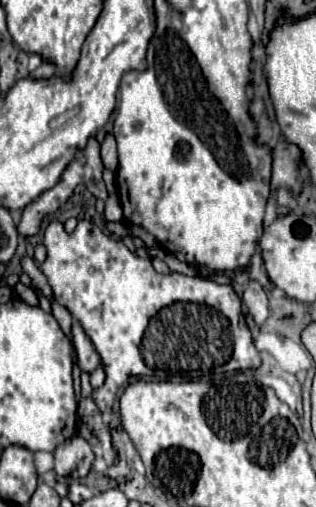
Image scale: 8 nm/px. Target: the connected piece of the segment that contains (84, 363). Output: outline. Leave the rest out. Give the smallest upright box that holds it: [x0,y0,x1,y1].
[73,322,101,372]

